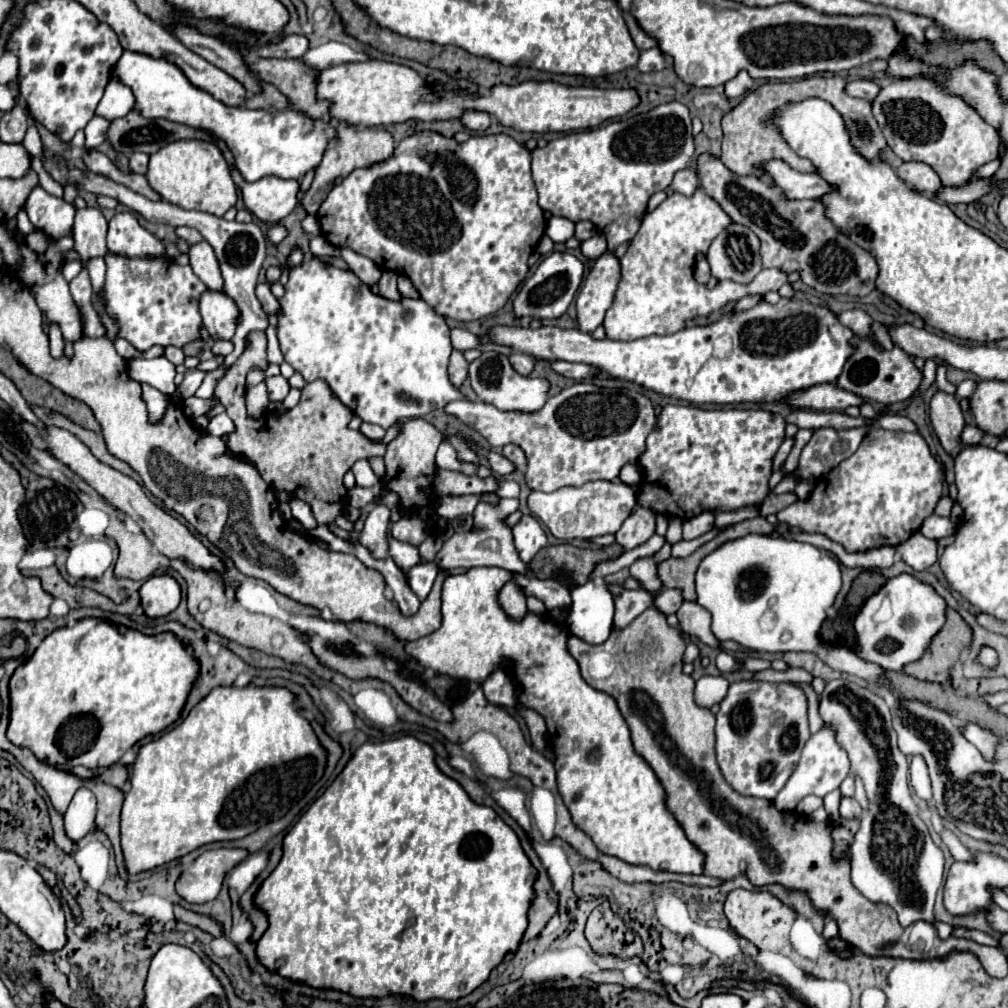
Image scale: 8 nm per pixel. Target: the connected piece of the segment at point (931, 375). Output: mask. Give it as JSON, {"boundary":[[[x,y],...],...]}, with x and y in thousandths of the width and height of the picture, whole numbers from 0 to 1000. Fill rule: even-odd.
{"boundary":[[[919,357],[915,369],[917,369],[917,379],[913,383],[913,389],[917,389],[929,377],[929,359],[927,357]]]}

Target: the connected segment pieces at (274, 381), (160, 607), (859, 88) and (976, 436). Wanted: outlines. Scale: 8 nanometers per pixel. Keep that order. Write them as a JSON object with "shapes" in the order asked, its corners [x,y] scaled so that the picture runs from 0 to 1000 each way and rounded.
{"shapes":[[[[280,371],[264,375],[264,383],[266,383],[268,399],[280,399],[282,393],[286,391],[286,387],[288,387],[288,381],[286,381],[286,377]]],[[[151,571],[141,579],[139,593],[147,613],[161,613],[179,599],[179,581],[169,571]]],[[[849,79],[849,81],[841,81],[839,91],[841,91],[843,95],[857,97],[857,99],[865,101],[865,99],[873,93],[873,85],[867,83],[865,79]]],[[[958,421],[956,429],[954,429],[954,440],[958,440],[958,442],[972,440],[974,435],[976,435],[976,429],[974,429],[970,423],[966,423],[966,421]]]]}

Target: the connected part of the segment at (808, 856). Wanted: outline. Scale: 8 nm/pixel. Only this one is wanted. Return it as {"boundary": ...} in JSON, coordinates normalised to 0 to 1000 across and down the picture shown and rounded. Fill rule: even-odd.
{"boundary":[[[651,603],[639,605],[627,619],[623,619],[619,625],[607,625],[605,633],[595,641],[585,641],[577,637],[571,631],[565,631],[563,645],[571,653],[577,665],[577,673],[591,685],[597,685],[605,688],[625,722],[629,744],[645,758],[651,772],[655,774],[659,786],[661,786],[661,802],[671,810],[671,815],[679,821],[683,833],[694,841],[698,847],[698,867],[708,869],[714,873],[724,873],[734,867],[734,855],[740,855],[738,867],[744,871],[748,879],[760,879],[774,875],[780,881],[792,881],[800,883],[806,891],[806,897],[812,903],[821,903],[821,907],[831,915],[833,931],[839,933],[843,938],[851,940],[853,944],[861,948],[891,948],[891,950],[903,950],[903,921],[895,921],[889,905],[881,901],[881,897],[867,897],[861,891],[857,891],[843,875],[843,857],[841,853],[825,855],[825,817],[810,817],[802,812],[792,810],[792,806],[774,806],[768,802],[764,794],[756,792],[742,792],[734,790],[720,778],[708,746],[708,708],[700,702],[692,702],[687,690],[688,675],[685,671],[677,669],[677,649],[679,649],[681,637],[675,631],[673,623],[665,623],[661,617],[661,611],[655,609]],[[591,647],[603,647],[609,653],[609,667],[603,673],[587,673],[583,669],[583,655]]]}

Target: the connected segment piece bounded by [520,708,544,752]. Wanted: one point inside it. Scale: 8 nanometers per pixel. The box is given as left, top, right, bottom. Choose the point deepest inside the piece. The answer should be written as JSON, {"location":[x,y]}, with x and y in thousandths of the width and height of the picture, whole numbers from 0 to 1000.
{"location":[531,716]}

